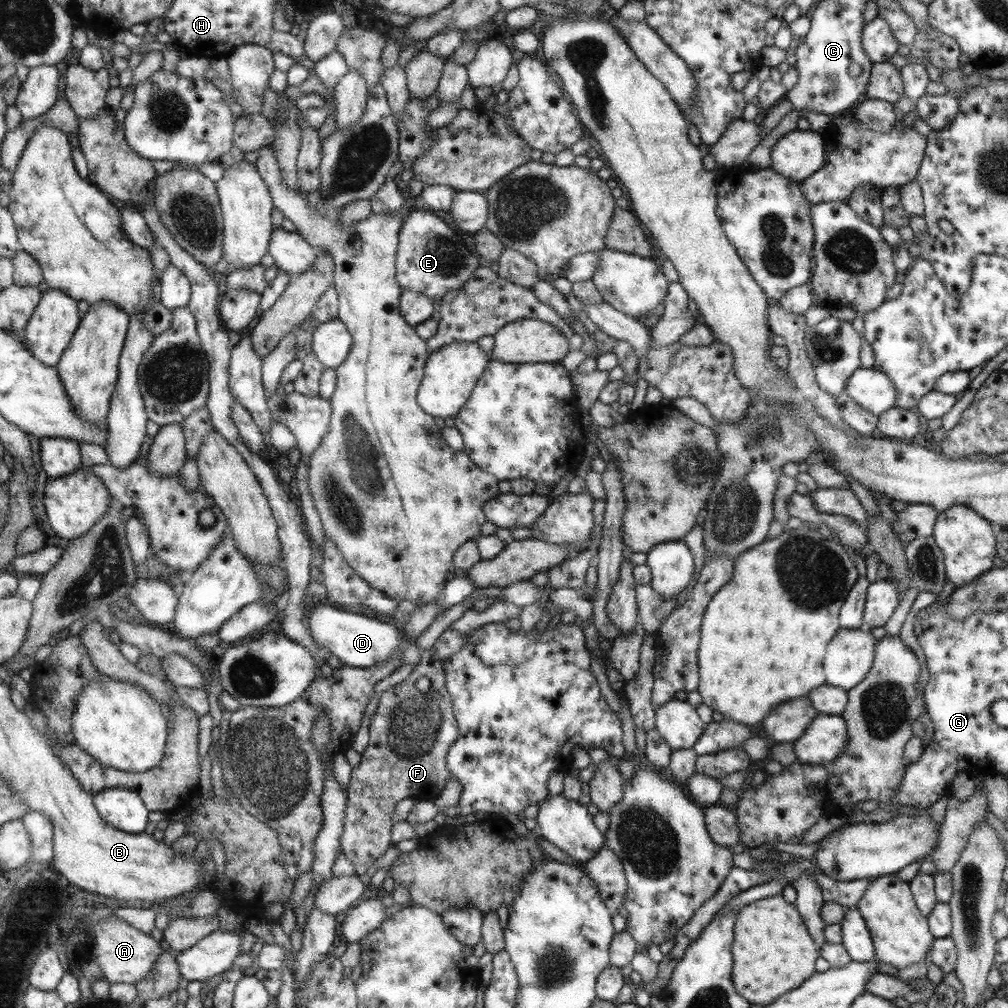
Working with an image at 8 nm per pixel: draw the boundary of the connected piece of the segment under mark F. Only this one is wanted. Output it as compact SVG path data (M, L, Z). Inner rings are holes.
M432 648L421 655L420 663L414 668L408 680L387 690L381 697L370 726L368 746L361 754L358 766L353 769L352 781L348 794L347 814L344 820L344 833L341 835L342 852L350 860L355 872L366 874L377 858L381 858L393 846L392 828L393 812L397 802L405 798L434 801L445 790L445 784L450 778L445 764L447 749L457 739L458 730L453 718L451 698L445 689L444 662L437 659ZM426 677L431 681L428 692L417 690L417 679Z

